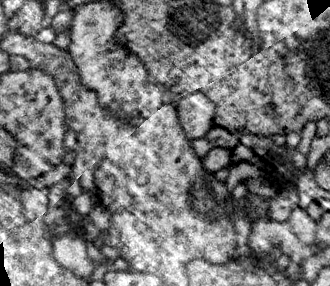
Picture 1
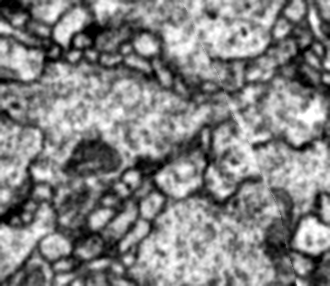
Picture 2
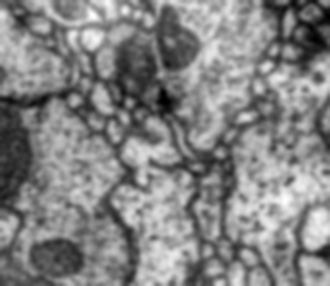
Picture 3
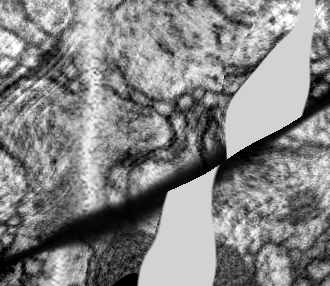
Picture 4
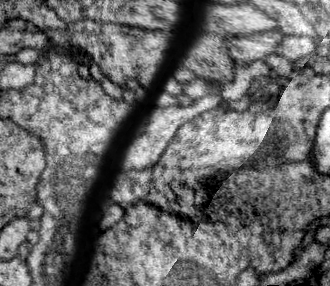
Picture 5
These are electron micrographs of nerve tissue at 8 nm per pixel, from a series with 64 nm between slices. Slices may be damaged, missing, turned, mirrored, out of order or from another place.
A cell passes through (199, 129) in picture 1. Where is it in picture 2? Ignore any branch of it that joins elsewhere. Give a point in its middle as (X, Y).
(181, 177)

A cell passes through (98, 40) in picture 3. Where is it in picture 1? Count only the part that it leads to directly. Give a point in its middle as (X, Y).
(300, 223)

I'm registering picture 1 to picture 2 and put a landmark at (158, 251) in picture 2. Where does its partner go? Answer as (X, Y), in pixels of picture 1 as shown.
(274, 117)

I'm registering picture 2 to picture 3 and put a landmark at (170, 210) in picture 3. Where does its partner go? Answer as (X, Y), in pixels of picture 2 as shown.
(242, 111)

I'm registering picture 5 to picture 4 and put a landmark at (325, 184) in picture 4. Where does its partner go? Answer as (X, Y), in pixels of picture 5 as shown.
(285, 193)

